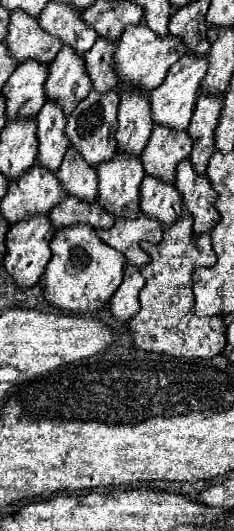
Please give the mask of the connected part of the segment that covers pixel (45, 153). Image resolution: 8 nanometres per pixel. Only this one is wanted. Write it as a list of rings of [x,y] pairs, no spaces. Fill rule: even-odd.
[[[48,100],[36,116],[38,122],[38,162],[44,168],[58,170],[64,152],[68,150],[70,142],[64,132],[66,128],[66,114],[54,100]]]

